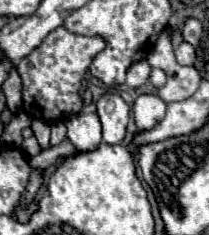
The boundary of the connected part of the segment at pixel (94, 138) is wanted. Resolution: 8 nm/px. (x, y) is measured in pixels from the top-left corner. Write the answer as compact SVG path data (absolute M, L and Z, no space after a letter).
M78 113L66 119L68 139L78 151L94 151L102 143L102 127L96 113Z

